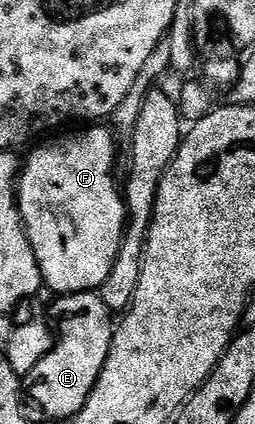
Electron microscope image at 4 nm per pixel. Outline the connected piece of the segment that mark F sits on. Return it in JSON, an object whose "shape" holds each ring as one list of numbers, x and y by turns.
{"shape":[[90,125,87,127,90,127,87,129,87,131,78,131,75,133,75,135,59,134,57,137,54,137,59,137,59,139,54,139,51,141,51,143,46,143,43,145,43,147,36,148,35,151,32,152,31,155,27,157,27,159,24,159,24,162,21,164,20,174,18,176,18,185,16,188,18,192,18,211,22,214,22,224,26,226,26,236,28,237,28,241,30,242,30,244,32,245,32,249,36,253,36,261,40,265,40,273,42,274,43,284,45,284,47,288,51,287,52,290,58,291,54,293,57,293,62,297,65,297,67,295,75,295,76,293,80,293,81,291,98,291,99,288,101,288,102,282,105,281,108,277,108,273,112,273,112,265,114,264,114,262,116,261,116,257,118,256,118,250,120,249,120,245,122,244,123,238,125,236,126,224,128,222,126,200,124,198,123,192,120,190,119,184,118,187,116,184,114,184,114,158,116,158,118,155,118,143,116,140,114,140,113,133,110,132,108,128,106,128,106,125]]}

